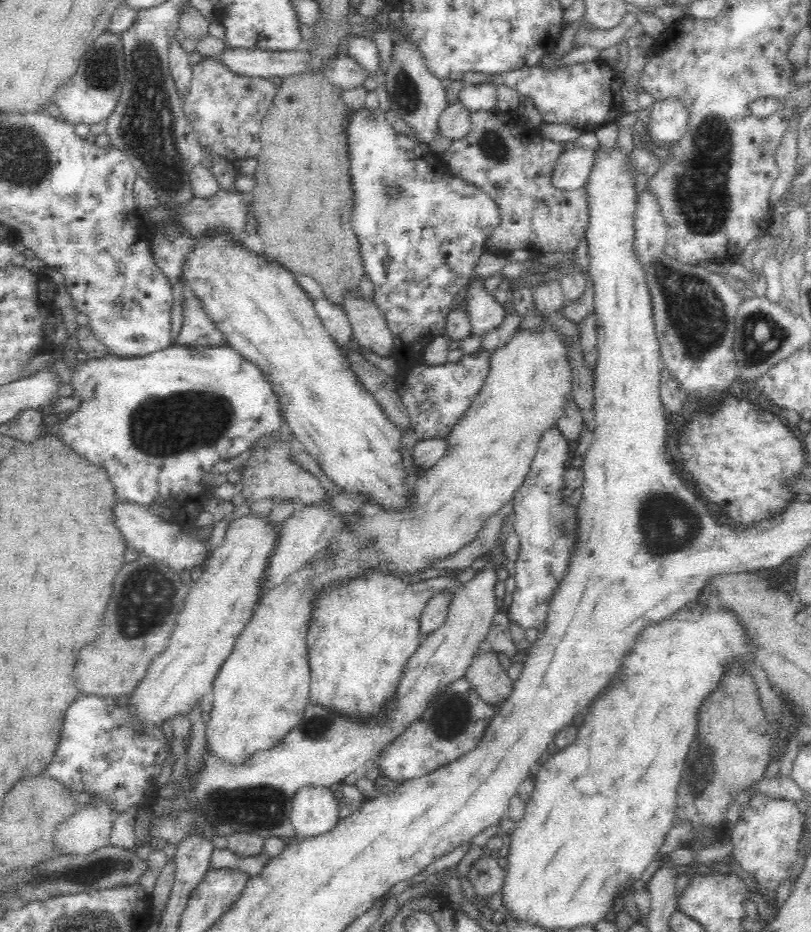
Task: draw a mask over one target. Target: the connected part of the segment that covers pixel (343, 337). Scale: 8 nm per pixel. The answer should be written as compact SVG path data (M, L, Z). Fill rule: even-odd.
M315 300L316 311L324 326L343 348L348 348L354 342L354 329L340 305L326 300Z

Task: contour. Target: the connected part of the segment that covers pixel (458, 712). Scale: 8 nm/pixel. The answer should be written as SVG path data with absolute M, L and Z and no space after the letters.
M465 676L455 678L430 698L422 714L418 715L418 718L410 720L404 726L404 730L398 733L392 742L386 744L386 748L380 752L374 762L384 771L383 776L397 782L428 774L441 764L446 764L454 758L458 758L460 754L466 754L468 750L472 750L478 744L478 740L482 738L482 732L496 710L497 705L484 701L476 692L476 689L472 688L471 682Z

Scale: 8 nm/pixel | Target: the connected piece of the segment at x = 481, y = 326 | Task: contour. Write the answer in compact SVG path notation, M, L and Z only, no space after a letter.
M472 273L465 287L464 299L468 302L467 316L472 323L473 334L480 336L499 326L505 317L504 310L500 302L496 302L495 291L488 290L486 278Z

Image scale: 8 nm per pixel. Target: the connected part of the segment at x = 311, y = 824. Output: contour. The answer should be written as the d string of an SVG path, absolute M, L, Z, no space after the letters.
M305 787L290 801L290 820L298 839L317 837L338 824L339 799L329 788Z

